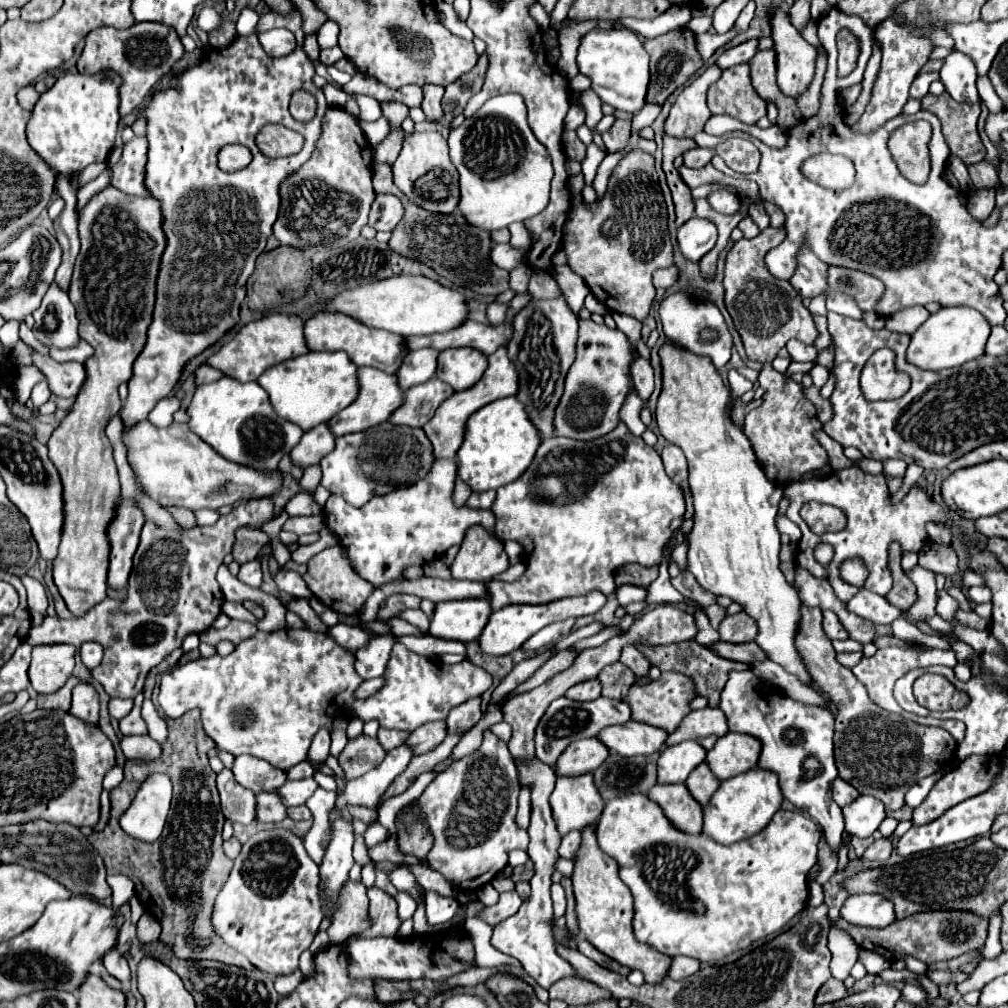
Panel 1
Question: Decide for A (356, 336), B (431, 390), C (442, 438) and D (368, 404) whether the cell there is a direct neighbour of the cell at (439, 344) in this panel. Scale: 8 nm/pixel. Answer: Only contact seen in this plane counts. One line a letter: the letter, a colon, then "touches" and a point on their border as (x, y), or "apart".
A: touches (404, 344)
B: apart
C: touches (496, 350)
D: apart

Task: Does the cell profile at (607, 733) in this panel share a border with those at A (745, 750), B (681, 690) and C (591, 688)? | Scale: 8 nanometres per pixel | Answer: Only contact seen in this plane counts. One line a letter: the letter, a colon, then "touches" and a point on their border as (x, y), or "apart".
A: apart
B: touches (650, 725)
C: apart

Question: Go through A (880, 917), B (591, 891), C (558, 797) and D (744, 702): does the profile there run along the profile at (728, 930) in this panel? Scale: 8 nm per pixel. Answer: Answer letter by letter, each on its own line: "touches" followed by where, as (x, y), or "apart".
A: apart
B: touches (631, 894)
C: touches (601, 813)
D: touches (812, 819)

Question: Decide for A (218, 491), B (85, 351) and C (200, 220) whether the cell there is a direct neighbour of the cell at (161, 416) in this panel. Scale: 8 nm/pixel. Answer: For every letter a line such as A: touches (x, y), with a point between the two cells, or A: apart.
A: touches (158, 426)
B: apart
C: touches (155, 405)

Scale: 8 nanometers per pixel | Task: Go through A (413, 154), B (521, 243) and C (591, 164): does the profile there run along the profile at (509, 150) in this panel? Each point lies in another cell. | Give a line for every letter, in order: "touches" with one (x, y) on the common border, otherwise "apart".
A: touches (457, 172)
B: touches (514, 222)
C: apart

